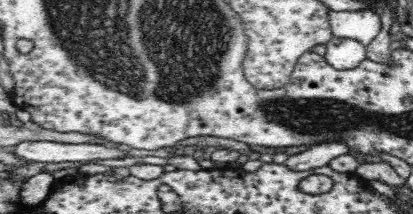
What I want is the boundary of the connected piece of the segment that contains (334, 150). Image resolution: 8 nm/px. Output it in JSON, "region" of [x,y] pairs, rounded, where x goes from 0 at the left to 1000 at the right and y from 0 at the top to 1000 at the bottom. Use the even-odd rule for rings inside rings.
{"region":[[[828,654],[782,659],[751,678],[746,696],[702,724],[688,766],[709,799],[751,804],[758,780],[782,780],[801,762],[801,743],[847,715],[847,687]]]}

